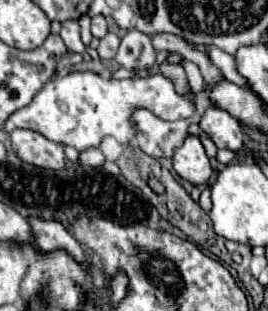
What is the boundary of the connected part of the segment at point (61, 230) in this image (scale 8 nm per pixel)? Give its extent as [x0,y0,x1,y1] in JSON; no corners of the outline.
[28,217,86,261]

